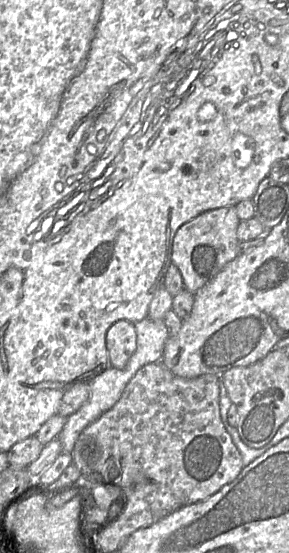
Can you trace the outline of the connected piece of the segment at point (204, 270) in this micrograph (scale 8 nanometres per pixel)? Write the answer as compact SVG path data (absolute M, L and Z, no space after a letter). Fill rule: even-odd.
M234 206L206 211L182 225L172 243L172 263L179 269L184 289L195 293L239 255L237 228L240 223Z

